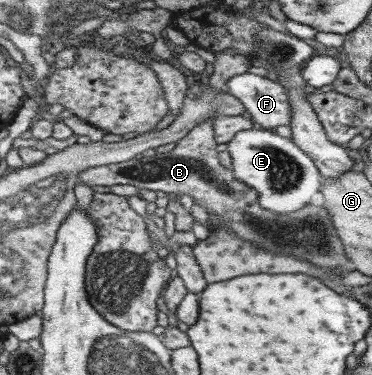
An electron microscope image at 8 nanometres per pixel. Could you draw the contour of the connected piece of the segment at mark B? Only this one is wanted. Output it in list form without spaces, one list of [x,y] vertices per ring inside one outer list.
[[[209,118],[191,130],[187,136],[177,142],[169,153],[156,153],[153,157],[131,159],[124,163],[86,169],[80,174],[79,182],[86,186],[131,185],[153,192],[187,195],[193,197],[208,215],[224,220],[224,227],[237,233],[237,237],[251,241],[267,253],[291,253],[301,261],[309,261],[321,269],[345,269],[355,271],[351,260],[345,254],[341,238],[337,237],[333,225],[330,225],[329,213],[322,205],[307,202],[294,213],[274,215],[262,209],[257,191],[238,181],[233,168],[225,167],[219,161],[219,147],[215,133],[215,119]]]

